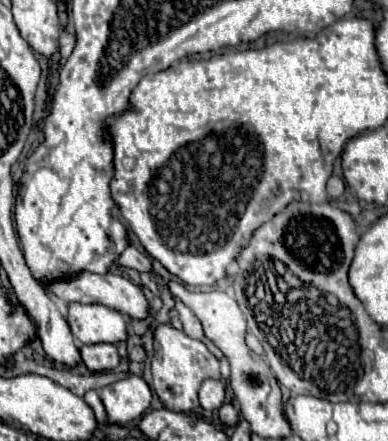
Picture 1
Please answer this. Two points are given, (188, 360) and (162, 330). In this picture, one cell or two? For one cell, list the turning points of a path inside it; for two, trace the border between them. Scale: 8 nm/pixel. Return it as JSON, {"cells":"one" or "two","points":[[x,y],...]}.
{"cells":"one","points":[[169,350]]}

